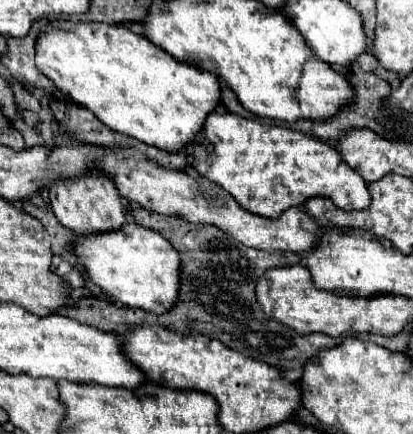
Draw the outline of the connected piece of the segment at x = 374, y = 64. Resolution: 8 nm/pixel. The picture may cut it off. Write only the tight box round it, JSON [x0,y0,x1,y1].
[357,53,389,79]

